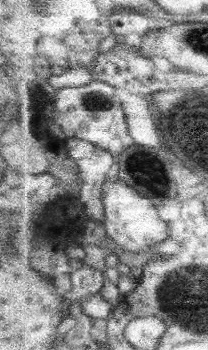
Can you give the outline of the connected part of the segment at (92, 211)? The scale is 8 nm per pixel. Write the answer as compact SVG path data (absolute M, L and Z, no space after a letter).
M62 138L62 148L78 164L83 185L79 200L86 216L105 225L106 214L103 201L103 187L110 173L114 171L114 156L81 139Z

